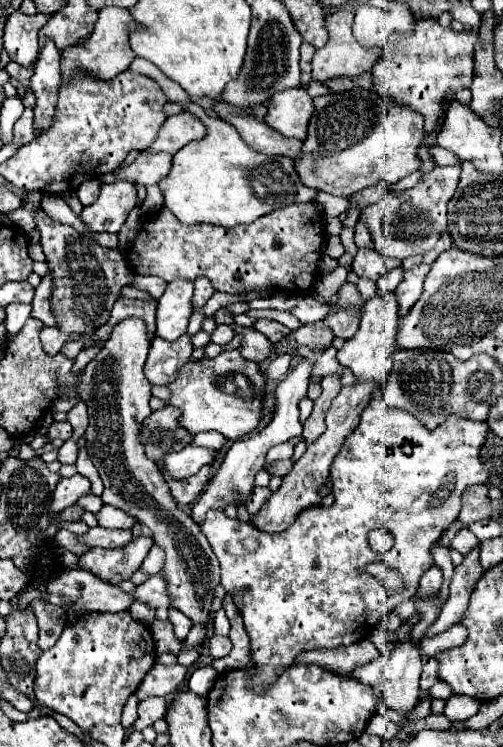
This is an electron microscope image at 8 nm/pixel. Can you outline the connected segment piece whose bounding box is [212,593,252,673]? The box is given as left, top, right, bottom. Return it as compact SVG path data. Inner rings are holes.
M228 593L224 597L224 609L226 609L226 615L228 615L228 621L230 621L230 633L234 633L234 649L232 649L230 655L226 655L222 659L214 659L212 667L218 673L232 671L232 669L248 669L248 667L252 667L250 645L248 645L246 631L244 631L244 625L242 625L242 615L238 615L238 611L236 611L238 607L234 605L234 601Z

